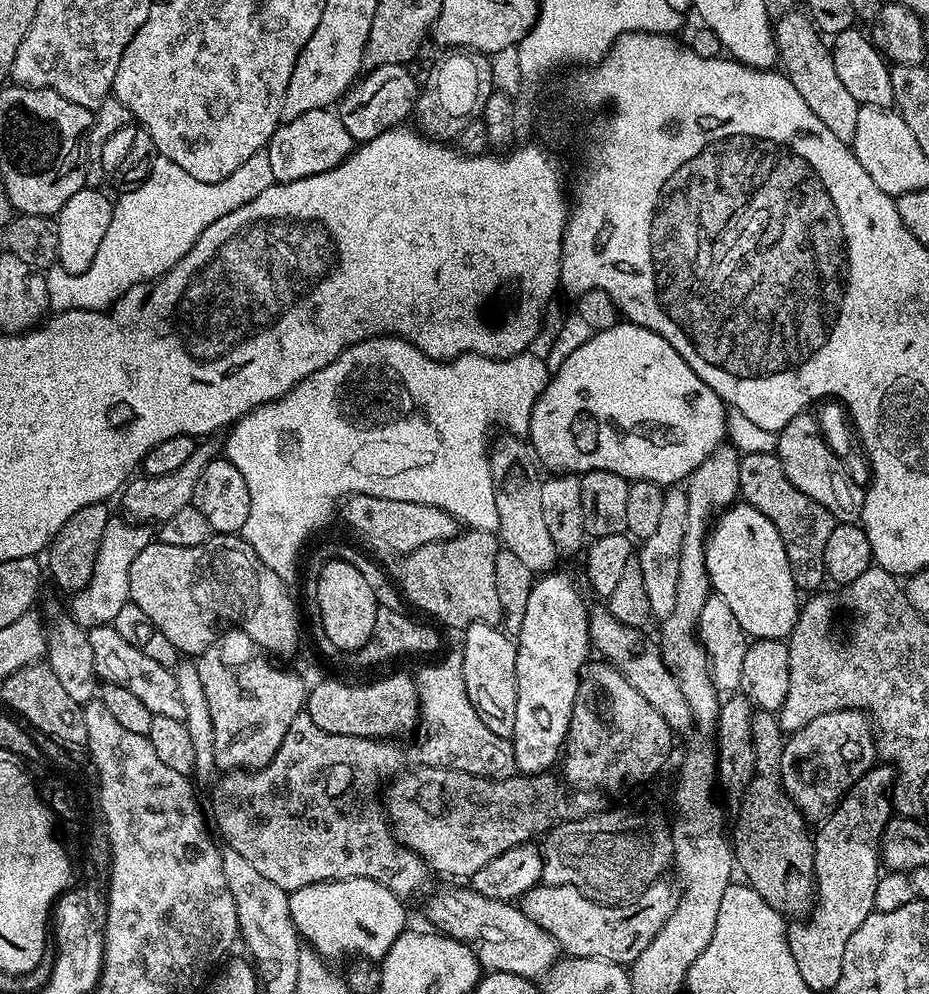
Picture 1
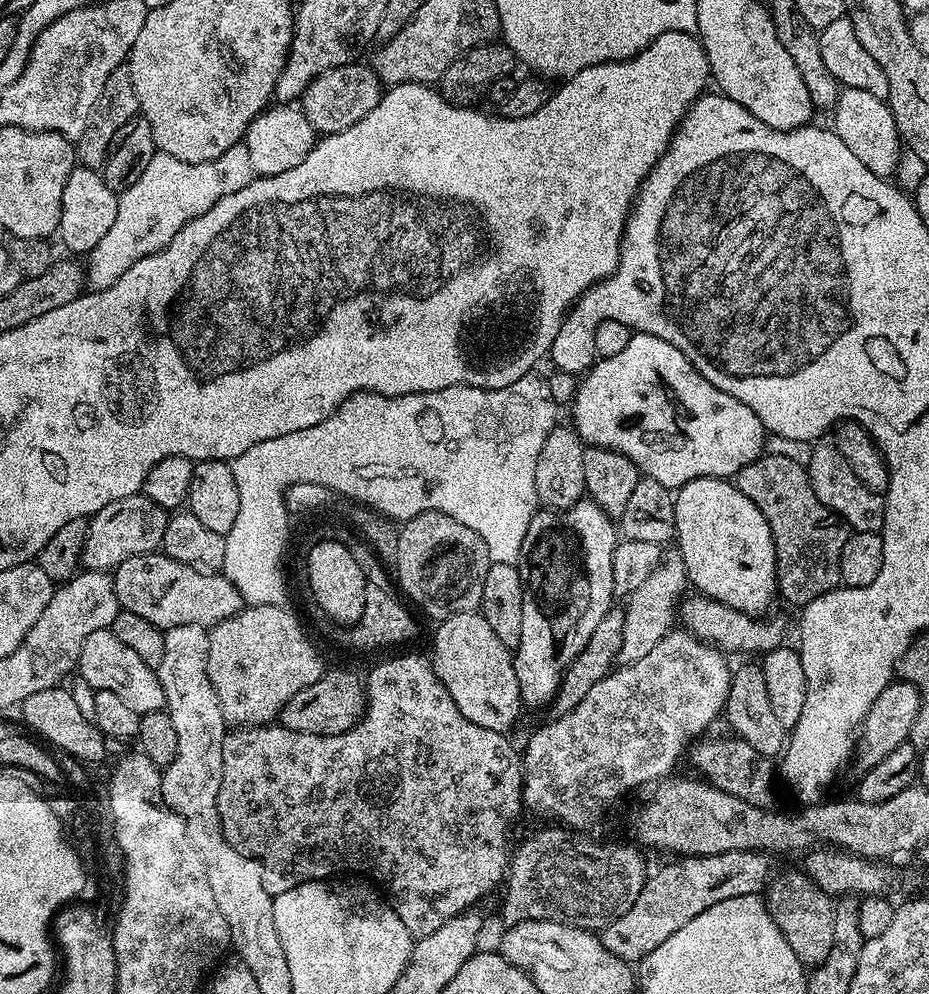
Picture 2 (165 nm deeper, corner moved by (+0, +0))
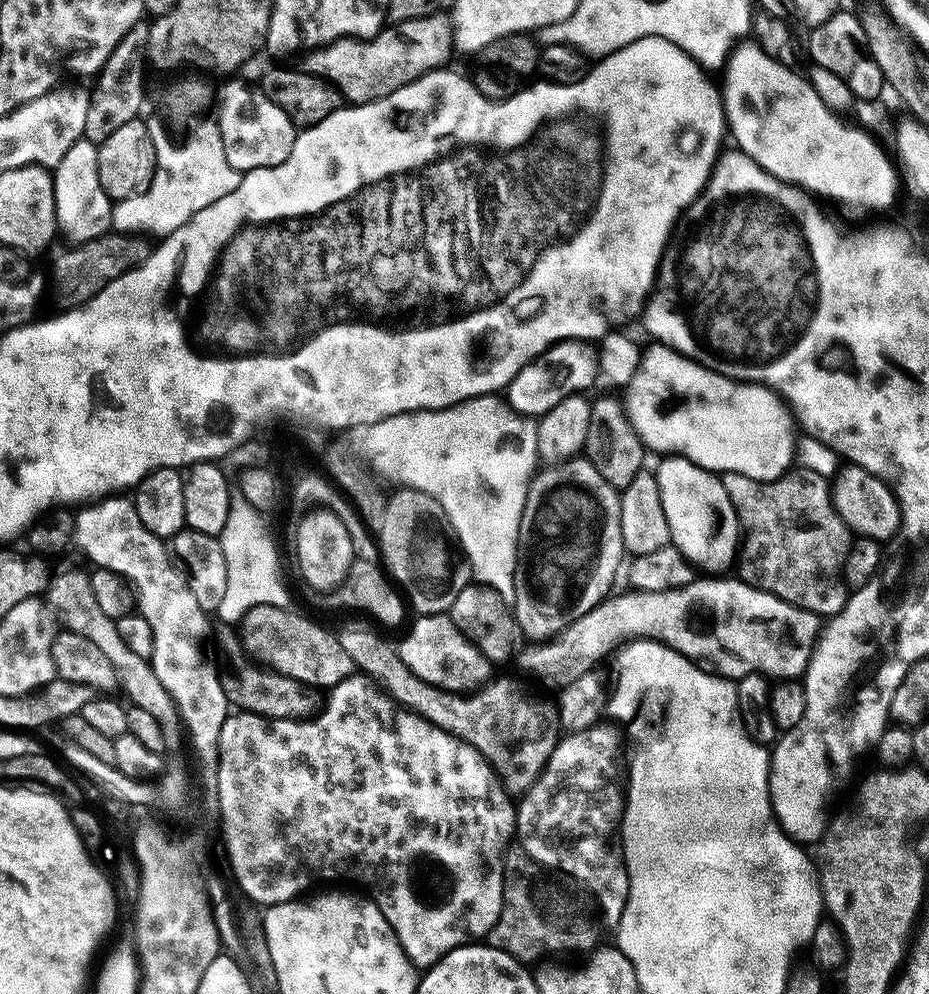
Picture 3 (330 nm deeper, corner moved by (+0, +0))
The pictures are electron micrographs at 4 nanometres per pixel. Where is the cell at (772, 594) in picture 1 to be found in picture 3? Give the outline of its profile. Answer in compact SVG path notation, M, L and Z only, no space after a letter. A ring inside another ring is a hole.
M669 455L661 460L664 461L654 468L654 475L662 494L666 522L670 522L672 544L697 569L705 568L708 574L727 573L724 571L731 564L733 567L742 544L742 523L723 479L682 456Z

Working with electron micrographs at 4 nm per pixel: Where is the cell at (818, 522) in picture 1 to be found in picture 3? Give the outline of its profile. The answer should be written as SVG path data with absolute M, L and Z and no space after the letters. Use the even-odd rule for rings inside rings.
M796 466L776 480L755 480L737 472L723 473L730 500L740 515L743 528L742 547L738 552L739 579L763 592L774 594L794 606L821 618L837 616L848 601L850 589L844 582L844 563L854 533L842 522L832 501L829 477Z

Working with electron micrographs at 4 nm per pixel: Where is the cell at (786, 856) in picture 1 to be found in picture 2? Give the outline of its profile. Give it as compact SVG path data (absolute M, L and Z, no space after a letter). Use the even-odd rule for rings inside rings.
M802 870L784 872L775 877L766 889L766 907L778 926L786 946L794 950L794 958L805 966L815 966L826 960L834 946L834 918L836 905Z

